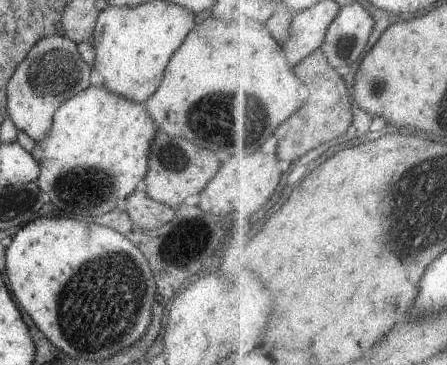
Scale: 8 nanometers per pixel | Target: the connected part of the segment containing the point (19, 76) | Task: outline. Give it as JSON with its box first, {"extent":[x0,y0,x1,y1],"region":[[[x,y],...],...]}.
{"extent":[7,33,92,142],"region":[[[57,33],[42,38],[24,58],[24,62],[16,68],[14,76],[8,82],[8,98],[7,98],[7,116],[17,126],[20,133],[27,134],[36,142],[42,140],[51,129],[53,114],[56,109],[70,97],[82,92],[85,88],[91,86],[90,72],[92,67],[80,56],[77,49],[77,43],[70,40],[64,34]]]}

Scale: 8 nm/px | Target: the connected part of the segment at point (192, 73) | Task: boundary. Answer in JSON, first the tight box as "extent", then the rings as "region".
{"extent":[143,17,311,158],"region":[[[208,17],[184,38],[166,65],[158,90],[143,102],[160,133],[191,140],[223,158],[259,154],[274,142],[276,128],[298,113],[310,100],[311,87],[290,66],[284,44],[272,34],[266,22],[243,22]]]}

